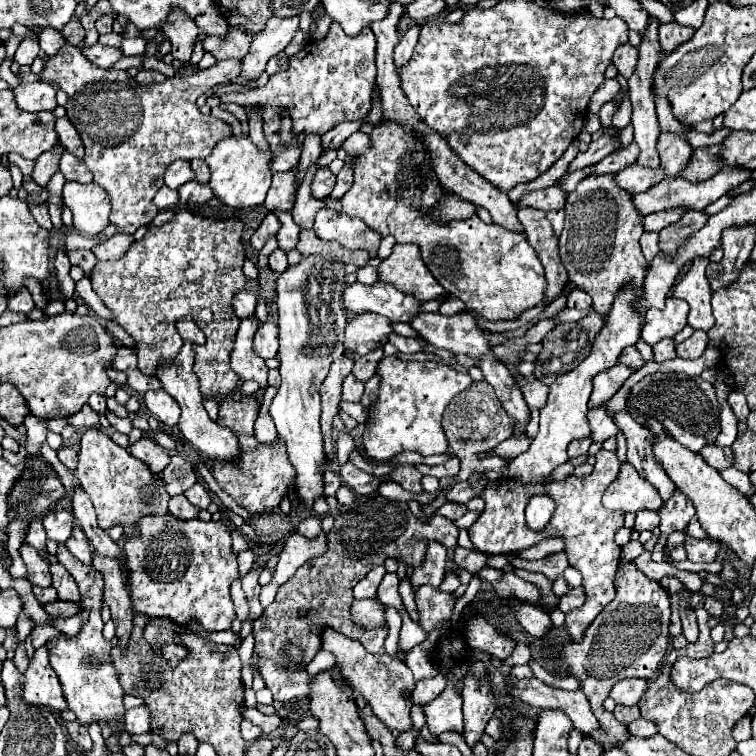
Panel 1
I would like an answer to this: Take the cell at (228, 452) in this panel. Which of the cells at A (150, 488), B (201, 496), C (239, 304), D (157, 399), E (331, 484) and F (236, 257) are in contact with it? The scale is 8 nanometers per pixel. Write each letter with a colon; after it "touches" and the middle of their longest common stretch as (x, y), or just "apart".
A: apart
B: apart
C: apart
D: touches (175, 402)
E: apart
F: touches (196, 374)

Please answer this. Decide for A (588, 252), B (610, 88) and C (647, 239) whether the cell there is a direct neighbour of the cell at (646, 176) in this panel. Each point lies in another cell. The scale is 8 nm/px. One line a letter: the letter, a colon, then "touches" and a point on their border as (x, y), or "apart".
A: touches (621, 186)
B: apart
C: apart

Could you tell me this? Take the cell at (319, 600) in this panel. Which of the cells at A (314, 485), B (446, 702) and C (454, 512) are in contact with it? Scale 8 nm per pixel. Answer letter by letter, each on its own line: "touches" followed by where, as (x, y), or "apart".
A: apart
B: apart
C: touches (444, 517)

